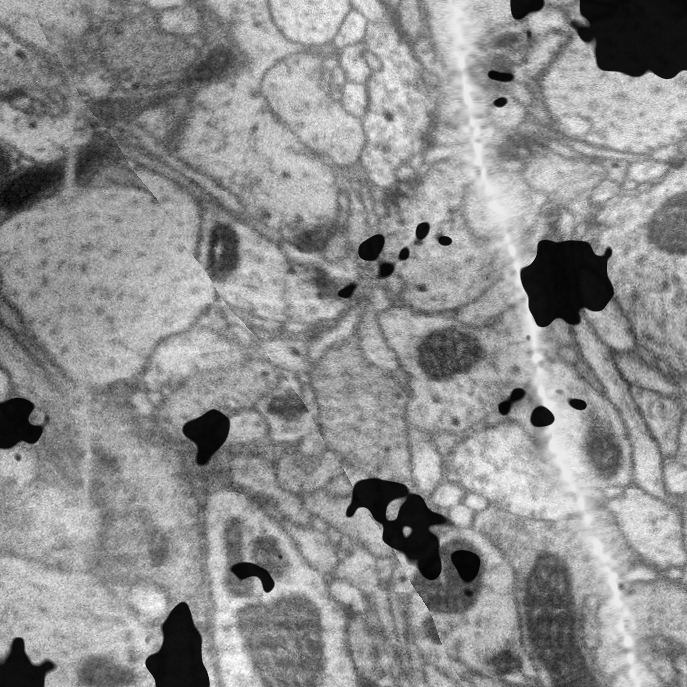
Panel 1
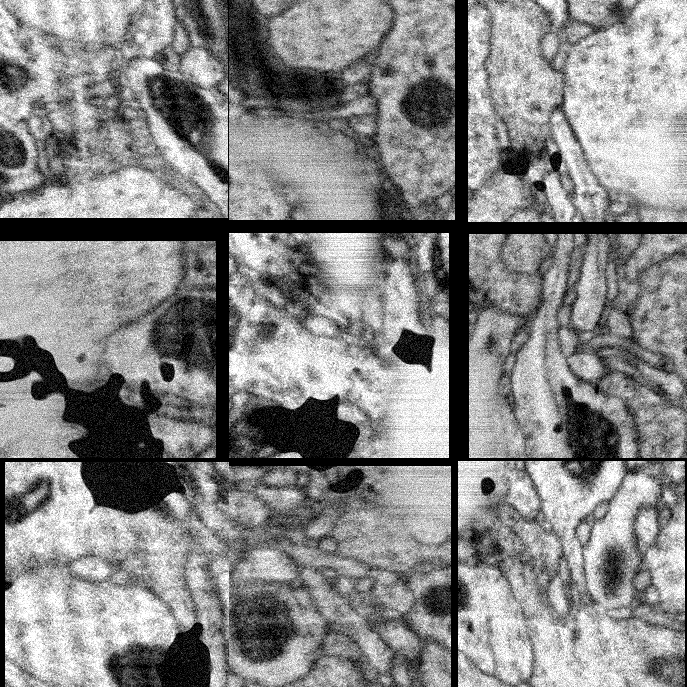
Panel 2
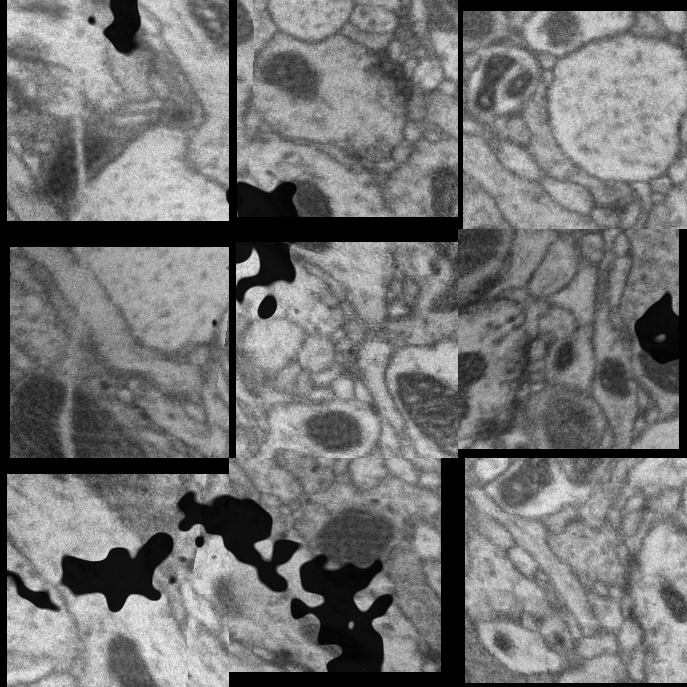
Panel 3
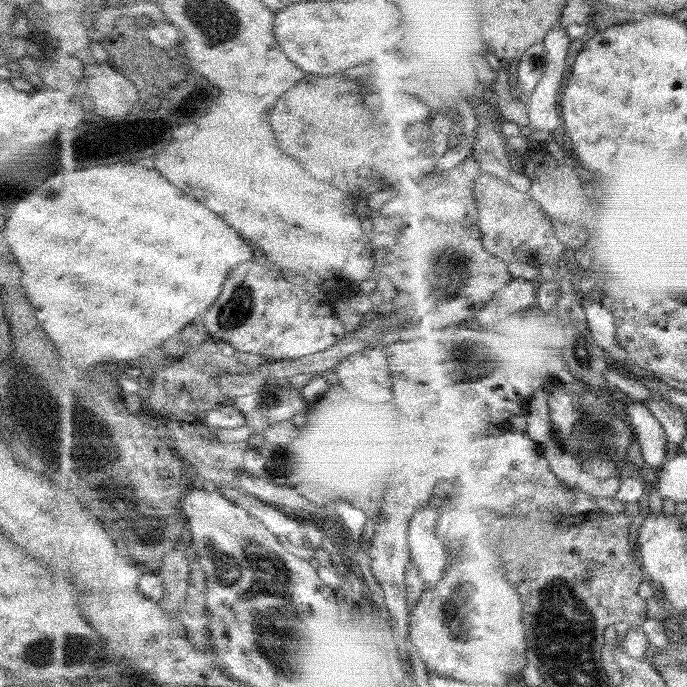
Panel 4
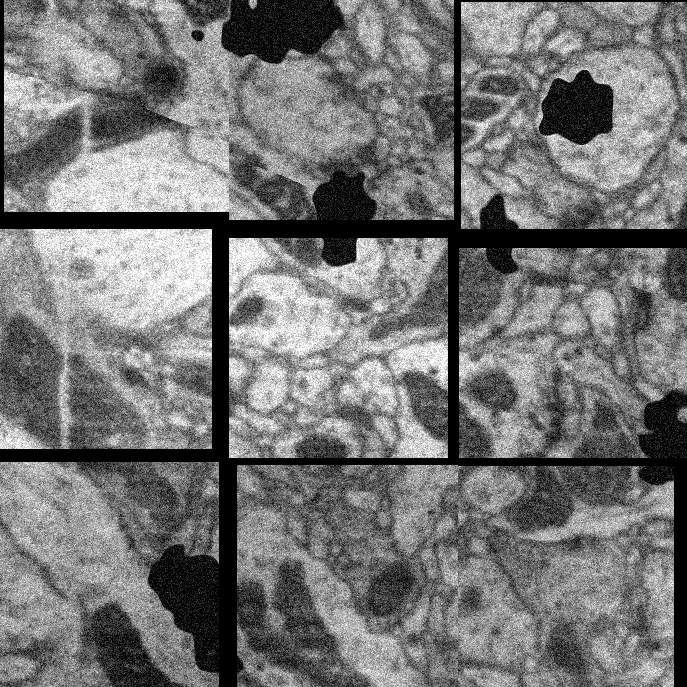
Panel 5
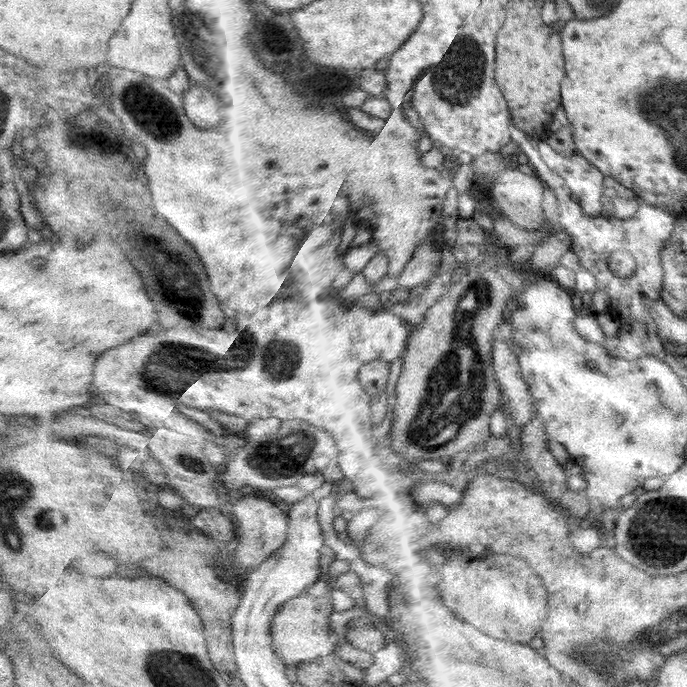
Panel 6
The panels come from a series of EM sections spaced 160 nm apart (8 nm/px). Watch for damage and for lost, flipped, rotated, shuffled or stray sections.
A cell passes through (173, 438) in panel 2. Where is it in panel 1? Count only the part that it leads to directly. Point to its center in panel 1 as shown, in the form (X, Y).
(248, 426)

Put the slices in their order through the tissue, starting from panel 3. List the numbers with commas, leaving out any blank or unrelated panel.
3, 5, 4, 1, 2, 6

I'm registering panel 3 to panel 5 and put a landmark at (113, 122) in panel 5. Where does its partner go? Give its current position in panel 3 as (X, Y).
(104, 142)

